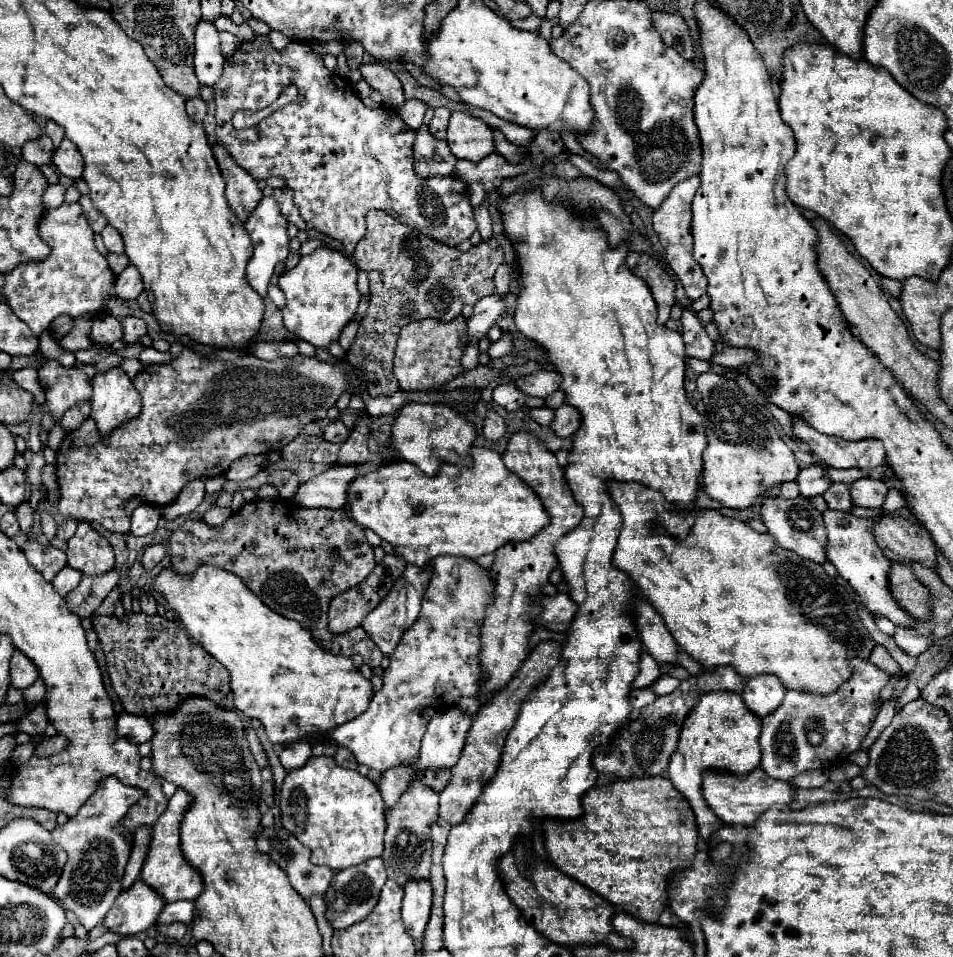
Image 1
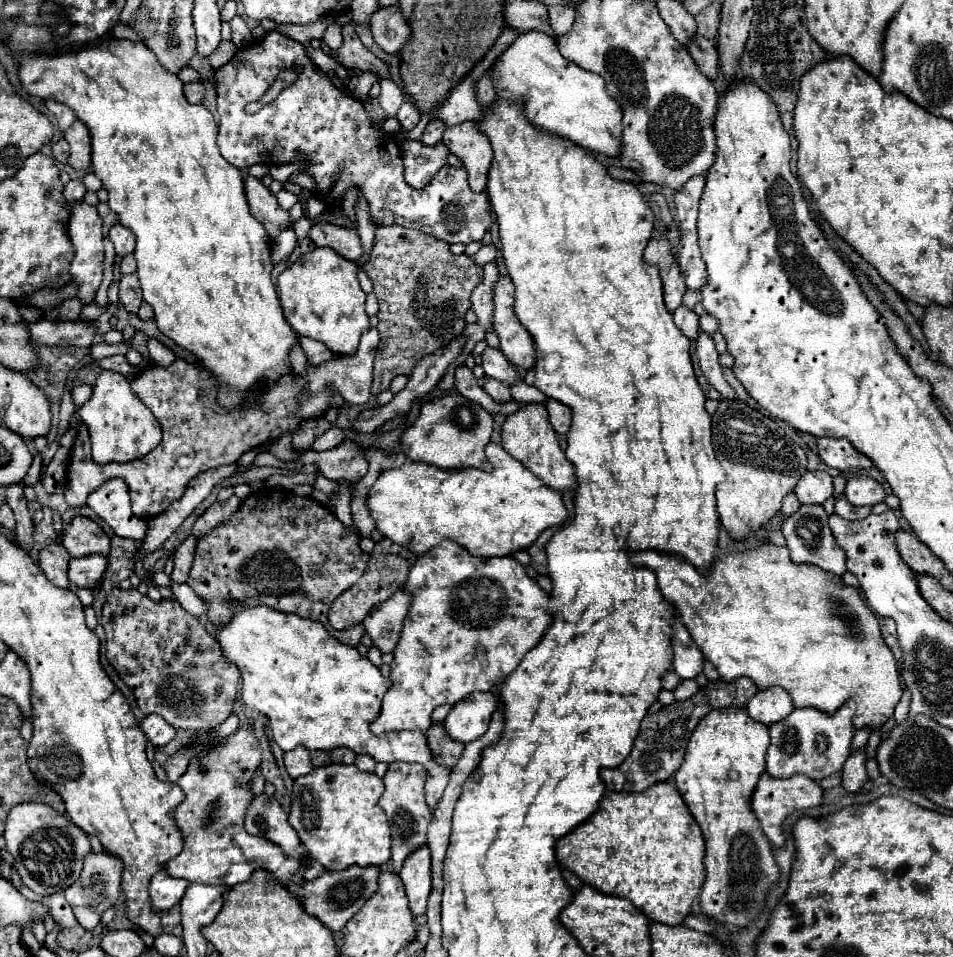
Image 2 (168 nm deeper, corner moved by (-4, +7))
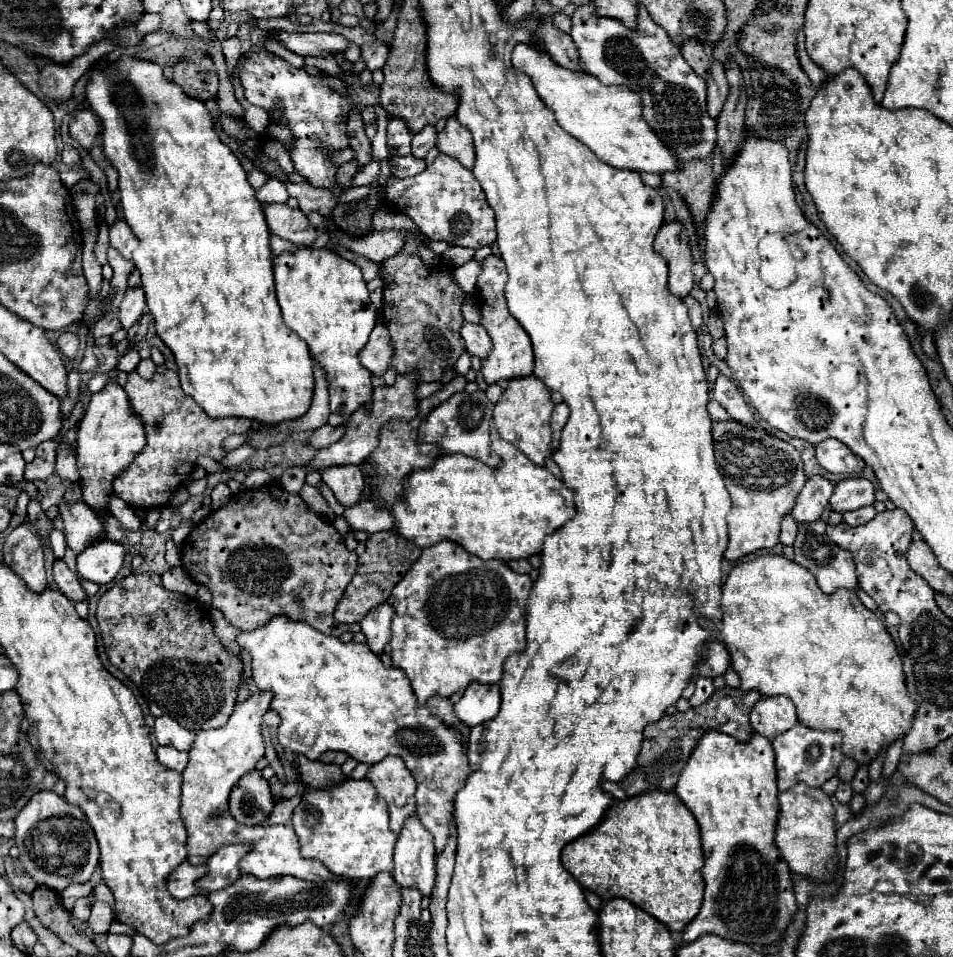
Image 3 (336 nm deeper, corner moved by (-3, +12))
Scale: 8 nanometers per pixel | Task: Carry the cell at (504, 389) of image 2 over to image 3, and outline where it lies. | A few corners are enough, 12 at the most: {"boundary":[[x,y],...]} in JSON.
{"boundary":[[486,257],[478,277],[480,325],[494,345],[488,385],[532,375],[530,337],[508,313],[508,271]]}

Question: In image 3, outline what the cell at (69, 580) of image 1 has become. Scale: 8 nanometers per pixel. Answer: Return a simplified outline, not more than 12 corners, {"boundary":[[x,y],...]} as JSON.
{"boundary":[[114,541],[86,547],[76,573],[98,585],[110,583],[124,563]]}

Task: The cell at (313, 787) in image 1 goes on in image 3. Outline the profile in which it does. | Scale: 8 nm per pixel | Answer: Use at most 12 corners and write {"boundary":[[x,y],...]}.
{"boundary":[[370,779],[304,787],[300,851],[330,873],[392,871],[396,837]]}

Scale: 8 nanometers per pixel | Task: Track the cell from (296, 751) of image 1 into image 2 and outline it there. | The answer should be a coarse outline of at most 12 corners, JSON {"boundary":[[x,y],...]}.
{"boundary":[[285,752],[287,774],[295,780],[311,772],[309,752]]}

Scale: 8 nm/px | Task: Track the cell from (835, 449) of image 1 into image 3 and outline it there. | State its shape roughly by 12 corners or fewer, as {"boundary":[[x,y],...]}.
{"boundary":[[832,437],[816,445],[830,473],[860,473],[858,455]]}

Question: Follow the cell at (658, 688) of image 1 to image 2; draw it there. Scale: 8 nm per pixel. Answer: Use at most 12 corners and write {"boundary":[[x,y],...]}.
{"boundary":[[685,680],[677,690],[677,700],[689,700],[699,692],[695,680]]}

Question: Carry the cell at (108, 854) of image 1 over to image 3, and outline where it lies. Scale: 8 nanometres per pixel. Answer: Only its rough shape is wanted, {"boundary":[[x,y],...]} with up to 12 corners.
{"boundary":[[76,899],[72,915],[80,921],[90,917],[90,899]]}

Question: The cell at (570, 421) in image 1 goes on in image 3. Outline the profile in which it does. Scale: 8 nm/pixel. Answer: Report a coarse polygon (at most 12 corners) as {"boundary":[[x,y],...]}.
{"boundary":[[568,405],[554,407],[552,423],[554,433],[564,429],[568,421]]}

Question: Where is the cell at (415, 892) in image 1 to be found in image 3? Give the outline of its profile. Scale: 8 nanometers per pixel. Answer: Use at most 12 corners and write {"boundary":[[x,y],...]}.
{"boundary":[[412,815],[396,841],[394,879],[428,897],[434,837]]}

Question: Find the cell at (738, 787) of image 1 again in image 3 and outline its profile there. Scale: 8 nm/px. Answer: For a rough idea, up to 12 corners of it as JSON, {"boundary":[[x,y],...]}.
{"boundary":[[778,793],[776,847],[794,873],[836,869],[830,797]]}

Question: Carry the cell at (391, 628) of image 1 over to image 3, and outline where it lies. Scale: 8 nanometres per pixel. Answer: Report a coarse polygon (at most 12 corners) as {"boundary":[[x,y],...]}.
{"boundary":[[374,607],[360,623],[368,645],[382,655],[392,637],[394,607]]}

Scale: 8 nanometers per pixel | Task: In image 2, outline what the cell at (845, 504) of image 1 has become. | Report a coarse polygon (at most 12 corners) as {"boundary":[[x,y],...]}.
{"boundary":[[845,496],[837,498],[835,514],[845,520],[863,520],[871,508],[853,508]]}

